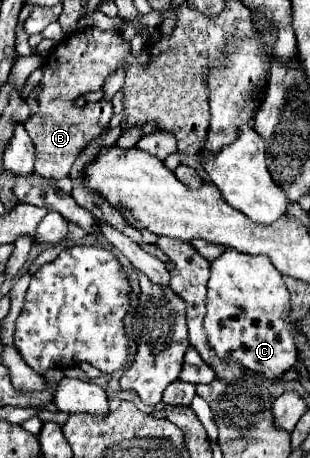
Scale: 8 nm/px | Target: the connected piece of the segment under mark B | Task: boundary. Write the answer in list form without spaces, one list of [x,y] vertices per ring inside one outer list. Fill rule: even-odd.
[[[83,28],[69,34],[47,58],[43,70],[43,90],[37,96],[38,112],[24,124],[35,148],[35,174],[59,180],[69,176],[71,166],[83,148],[107,132],[107,104],[87,104],[83,108],[75,106],[75,100],[85,92],[103,88],[107,74],[115,72],[121,58],[131,54],[131,44],[119,32],[105,32],[99,28]]]

